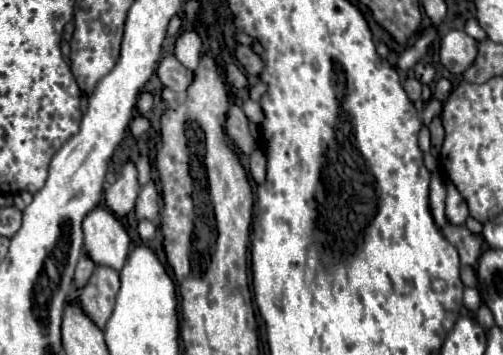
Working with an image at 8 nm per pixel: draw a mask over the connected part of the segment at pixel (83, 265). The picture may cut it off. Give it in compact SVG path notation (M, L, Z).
M83 254L83 256L81 256L81 260L79 260L79 264L77 264L77 270L75 270L75 278L73 278L73 288L75 288L75 290L83 288L83 286L87 284L87 280L91 278L93 270L95 270L93 262L87 262L87 256Z

